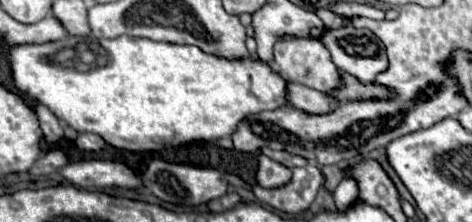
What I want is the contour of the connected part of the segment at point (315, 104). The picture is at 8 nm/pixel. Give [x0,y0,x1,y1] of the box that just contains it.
[287,82,335,114]

